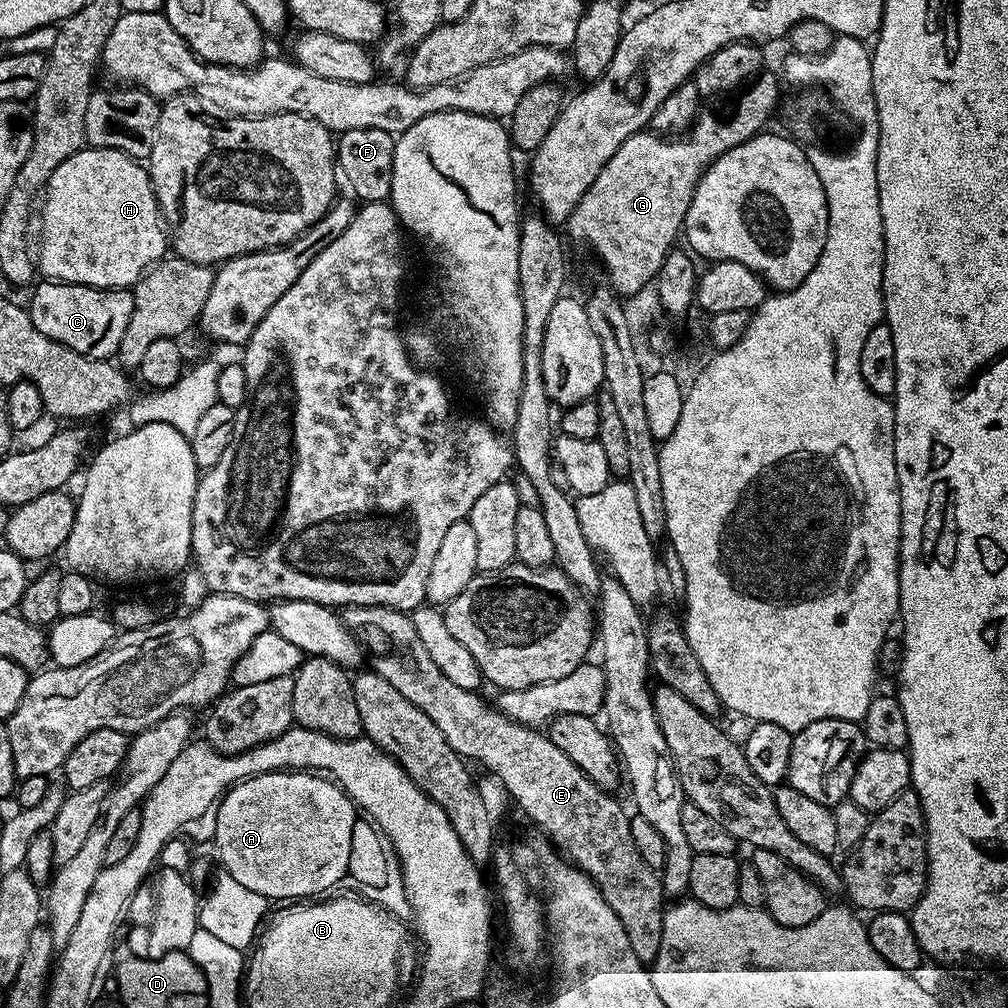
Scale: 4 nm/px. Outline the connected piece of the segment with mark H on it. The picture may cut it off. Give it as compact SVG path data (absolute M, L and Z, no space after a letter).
M85 146L74 153L54 174L50 174L38 204L40 249L35 249L34 264L45 281L85 284L91 288L128 290L140 281L153 264L166 256L166 228L148 177L147 167L125 152Z

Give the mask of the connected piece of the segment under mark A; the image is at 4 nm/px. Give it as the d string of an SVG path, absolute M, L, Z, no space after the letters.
M285 770L282 772L267 772L266 774L248 777L241 780L235 786L229 788L228 792L232 796L232 828L226 828L226 838L220 840L220 851L224 859L220 862L222 868L229 872L232 878L256 894L260 894L269 901L288 902L291 900L306 900L329 892L346 874L349 873L350 852L352 850L352 830L358 819L358 809L348 795L345 794L335 781L320 774L315 774L306 770Z

